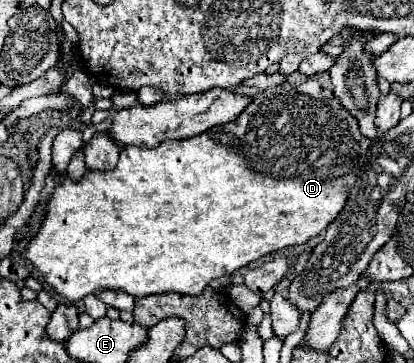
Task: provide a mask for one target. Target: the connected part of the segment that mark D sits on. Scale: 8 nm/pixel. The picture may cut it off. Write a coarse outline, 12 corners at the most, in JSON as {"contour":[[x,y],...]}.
{"contour":[[316,80],[58,174],[70,302],[198,296],[318,236],[370,142]]}

